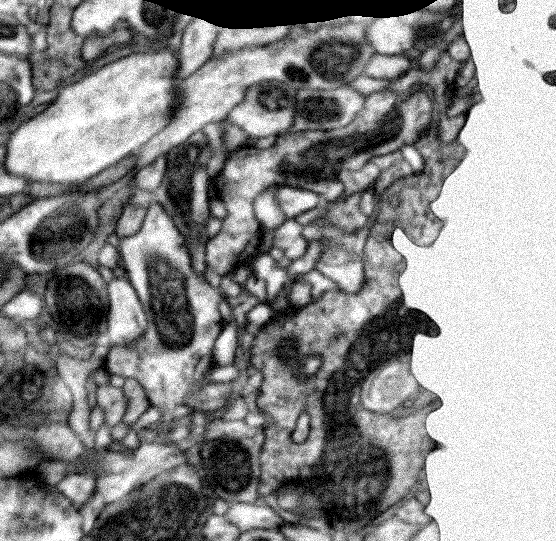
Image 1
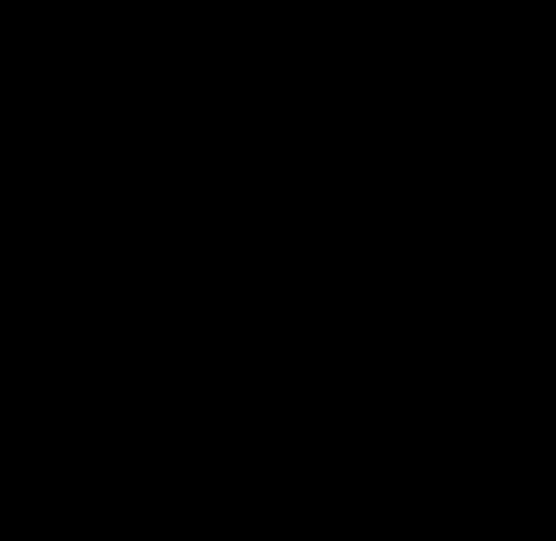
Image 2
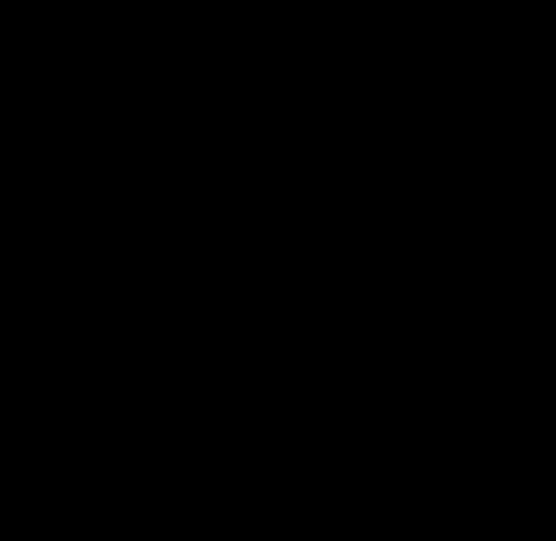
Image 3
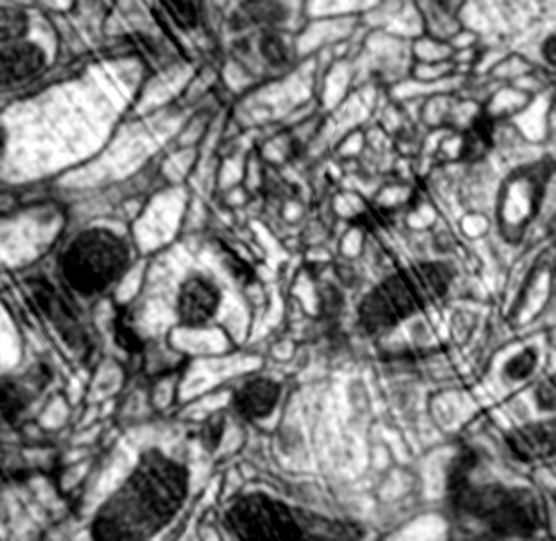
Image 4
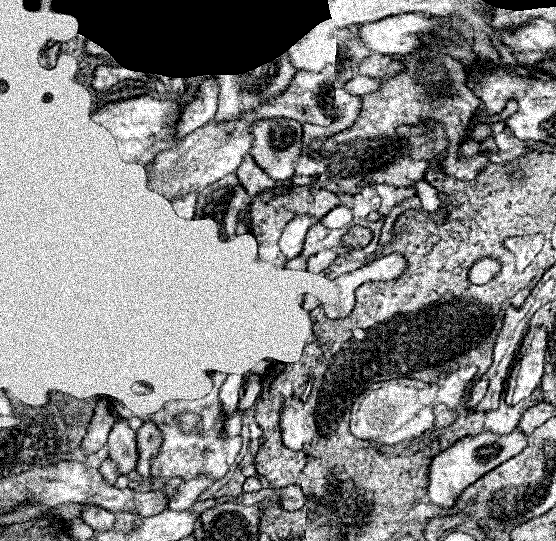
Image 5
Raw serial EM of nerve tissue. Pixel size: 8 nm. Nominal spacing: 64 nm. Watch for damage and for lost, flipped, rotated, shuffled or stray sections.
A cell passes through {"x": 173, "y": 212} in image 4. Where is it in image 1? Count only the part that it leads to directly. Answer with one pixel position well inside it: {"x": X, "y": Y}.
{"x": 127, "y": 318}

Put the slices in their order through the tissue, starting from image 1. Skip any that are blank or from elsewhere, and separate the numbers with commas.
1, 5, 4

